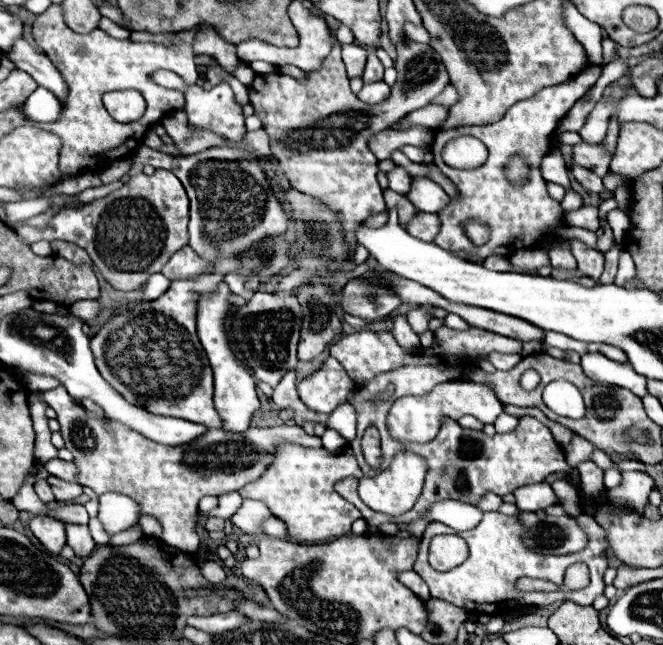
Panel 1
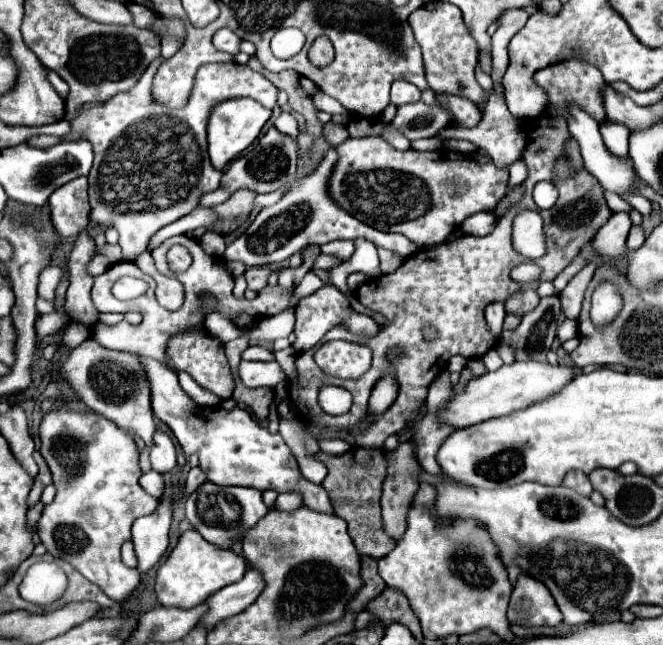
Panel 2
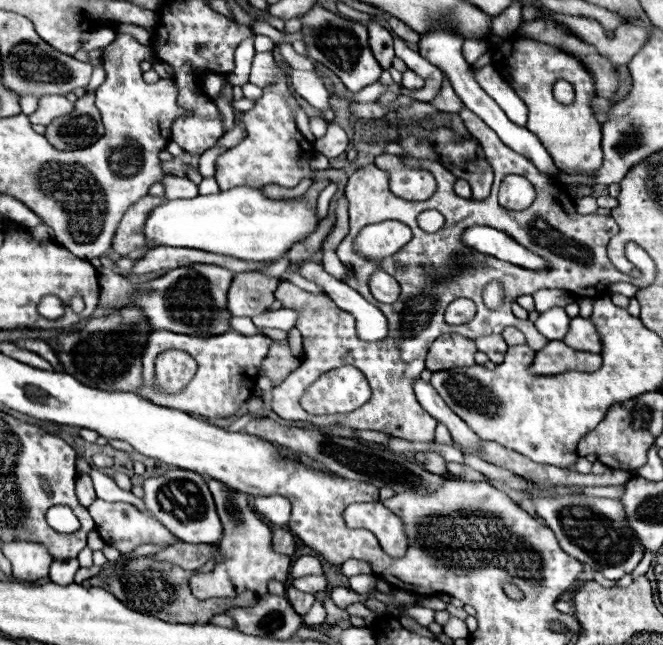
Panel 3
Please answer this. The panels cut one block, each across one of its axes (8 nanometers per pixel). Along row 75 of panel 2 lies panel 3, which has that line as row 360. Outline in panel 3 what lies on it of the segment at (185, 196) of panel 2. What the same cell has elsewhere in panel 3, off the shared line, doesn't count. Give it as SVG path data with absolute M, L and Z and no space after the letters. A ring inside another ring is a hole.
M152 330L148 344L144 348L144 386L138 390L140 396L168 406L168 408L176 408L188 414L202 414L208 418L224 418L224 416L232 416L242 402L246 402L246 398L252 394L254 390L254 380L256 380L256 368L260 366L260 362L266 358L268 354L268 346L270 346L270 338L266 338L264 334L256 332L254 336L246 338L238 332L224 332L224 334L216 334L212 338L192 338L188 334L174 334L168 330ZM166 350L184 350L190 356L196 358L198 362L198 370L192 381L178 394L160 394L154 388L154 360L160 352Z

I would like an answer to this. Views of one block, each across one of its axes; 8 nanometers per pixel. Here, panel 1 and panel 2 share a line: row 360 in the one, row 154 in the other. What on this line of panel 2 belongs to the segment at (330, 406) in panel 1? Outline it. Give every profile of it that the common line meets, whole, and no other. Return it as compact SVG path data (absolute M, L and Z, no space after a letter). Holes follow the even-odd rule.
M328 150L322 162L316 166L316 170L304 178L298 178L290 184L290 188L284 192L282 200L276 202L270 208L262 208L256 220L248 226L244 234L240 234L230 246L226 246L224 260L236 260L242 262L244 266L266 266L274 262L284 262L292 254L300 252L306 246L322 246L332 240L342 240L342 238L366 238L376 246L388 248L402 258L416 254L420 246L404 238L402 234L388 234L388 232L378 232L376 228L360 222L358 218L352 218L346 210L340 210L336 206L334 198L328 194L328 182L332 176L332 170L336 166L336 150Z

